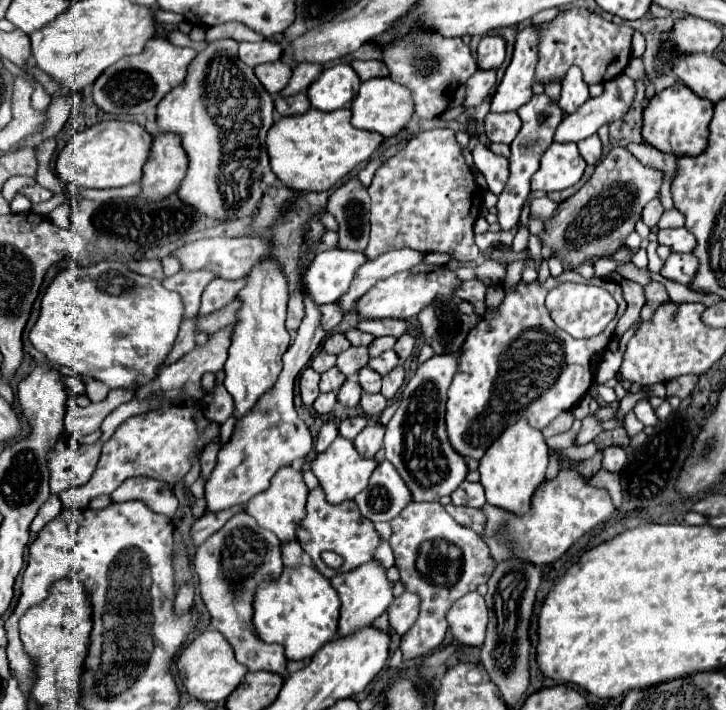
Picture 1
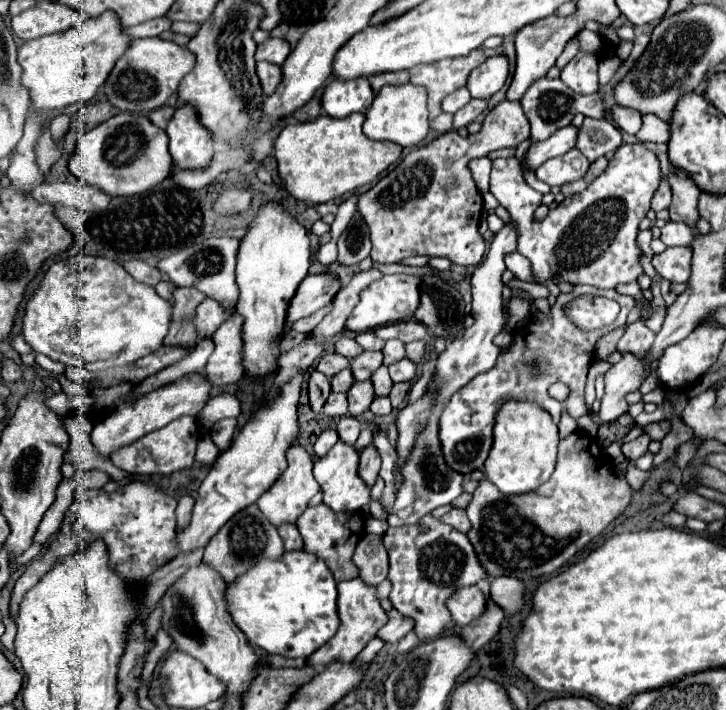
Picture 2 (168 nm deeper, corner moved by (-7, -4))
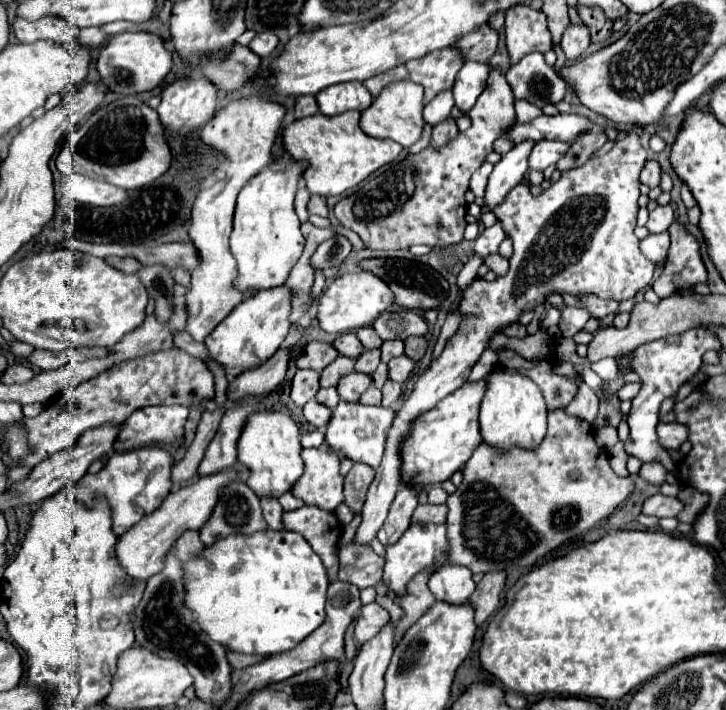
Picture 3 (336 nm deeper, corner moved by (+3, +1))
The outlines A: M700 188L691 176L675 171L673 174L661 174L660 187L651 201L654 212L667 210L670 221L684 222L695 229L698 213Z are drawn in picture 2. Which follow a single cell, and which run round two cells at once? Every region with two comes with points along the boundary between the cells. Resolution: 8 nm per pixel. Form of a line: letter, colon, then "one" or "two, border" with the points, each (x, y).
A: two, border (661, 179), (664, 179), (670, 188), (670, 203), (667, 209)

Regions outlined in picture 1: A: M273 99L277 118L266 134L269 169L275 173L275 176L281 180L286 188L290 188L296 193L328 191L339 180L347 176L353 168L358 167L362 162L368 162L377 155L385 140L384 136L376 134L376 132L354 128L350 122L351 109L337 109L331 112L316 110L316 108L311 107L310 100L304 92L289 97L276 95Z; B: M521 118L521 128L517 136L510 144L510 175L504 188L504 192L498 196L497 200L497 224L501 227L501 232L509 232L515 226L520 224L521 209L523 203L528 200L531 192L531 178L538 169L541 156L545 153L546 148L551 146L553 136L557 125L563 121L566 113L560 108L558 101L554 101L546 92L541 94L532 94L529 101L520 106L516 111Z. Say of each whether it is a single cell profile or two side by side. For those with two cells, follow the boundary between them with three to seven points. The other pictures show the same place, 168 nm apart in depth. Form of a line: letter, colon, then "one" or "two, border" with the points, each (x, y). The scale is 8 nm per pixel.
A: two, border (310, 106), (303, 113), (277, 116)
B: one

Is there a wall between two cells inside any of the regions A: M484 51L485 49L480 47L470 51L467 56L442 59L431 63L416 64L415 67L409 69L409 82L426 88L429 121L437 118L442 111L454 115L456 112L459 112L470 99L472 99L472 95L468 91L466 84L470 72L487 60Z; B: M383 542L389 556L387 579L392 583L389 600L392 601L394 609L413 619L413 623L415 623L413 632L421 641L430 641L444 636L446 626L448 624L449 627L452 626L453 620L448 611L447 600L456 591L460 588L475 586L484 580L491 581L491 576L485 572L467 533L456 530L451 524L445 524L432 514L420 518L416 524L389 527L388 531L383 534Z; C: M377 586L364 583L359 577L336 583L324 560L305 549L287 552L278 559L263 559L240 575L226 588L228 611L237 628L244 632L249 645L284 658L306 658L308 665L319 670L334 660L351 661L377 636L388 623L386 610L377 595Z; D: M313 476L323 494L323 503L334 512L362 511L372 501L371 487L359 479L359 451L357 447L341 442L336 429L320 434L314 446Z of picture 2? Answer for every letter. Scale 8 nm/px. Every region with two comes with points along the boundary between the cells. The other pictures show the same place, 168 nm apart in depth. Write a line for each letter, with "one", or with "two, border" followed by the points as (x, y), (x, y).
A: two, border (465, 87), (462, 86), (452, 91), (441, 101), (441, 108), (443, 110)
B: one
C: two, border (337, 583), (336, 605), (340, 623), (331, 638), (318, 647), (307, 659)
D: two, border (339, 441), (325, 454), (315, 458)

